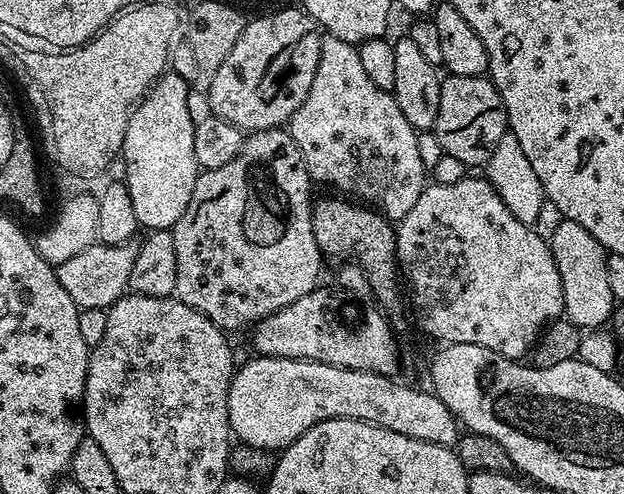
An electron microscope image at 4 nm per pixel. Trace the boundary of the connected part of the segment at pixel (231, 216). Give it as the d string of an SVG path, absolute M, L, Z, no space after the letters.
M281 127L258 129L250 132L242 140L241 149L231 159L231 163L223 163L223 167L218 169L206 169L198 172L195 191L191 191L191 203L187 203L187 211L183 211L183 215L174 223L171 230L175 239L176 297L183 303L187 303L187 307L207 315L207 319L211 319L211 323L215 323L220 329L232 331L232 329L243 329L245 327L247 329L254 323L263 320L267 315L295 303L295 299L303 299L303 295L307 295L312 289L318 288L320 281L317 280L321 277L323 254L320 247L317 246L315 231L313 230L313 202L315 197L314 194L309 194L309 188L311 188L311 182L307 167L303 163L303 155L299 151L295 139L291 139L289 132Z

